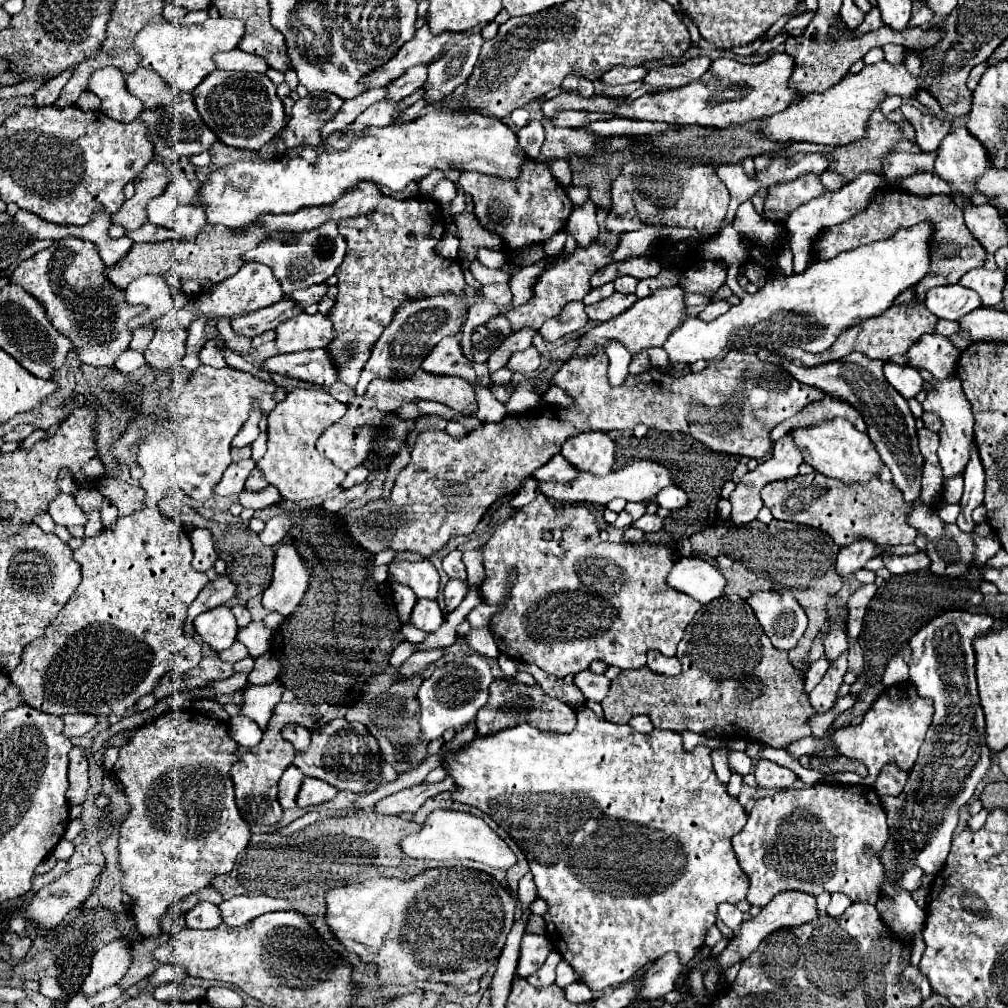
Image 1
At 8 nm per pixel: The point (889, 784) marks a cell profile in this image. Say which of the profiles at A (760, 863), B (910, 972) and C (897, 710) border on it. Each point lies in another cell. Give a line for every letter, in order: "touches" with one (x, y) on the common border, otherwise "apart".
A: touches (876, 791)
B: touches (900, 791)
C: touches (888, 763)

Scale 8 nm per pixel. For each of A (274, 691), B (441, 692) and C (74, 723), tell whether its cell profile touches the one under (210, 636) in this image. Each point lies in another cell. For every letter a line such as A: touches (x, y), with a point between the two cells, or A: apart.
A: apart
B: apart
C: apart

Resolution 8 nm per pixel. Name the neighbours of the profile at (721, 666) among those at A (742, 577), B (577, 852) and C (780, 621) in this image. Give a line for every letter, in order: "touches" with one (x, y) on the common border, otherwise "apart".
A: touches (737, 595)
B: touches (614, 722)
C: touches (762, 628)

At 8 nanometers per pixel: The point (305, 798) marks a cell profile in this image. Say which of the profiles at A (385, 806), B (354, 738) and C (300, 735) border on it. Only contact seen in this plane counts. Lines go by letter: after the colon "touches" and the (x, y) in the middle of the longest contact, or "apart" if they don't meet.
A: apart
B: touches (323, 780)
C: apart

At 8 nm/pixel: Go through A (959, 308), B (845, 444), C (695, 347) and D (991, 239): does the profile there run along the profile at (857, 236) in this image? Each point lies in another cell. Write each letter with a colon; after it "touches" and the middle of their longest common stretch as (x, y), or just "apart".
A: touches (937, 286)
B: apart
C: touches (888, 238)
D: touches (973, 234)

